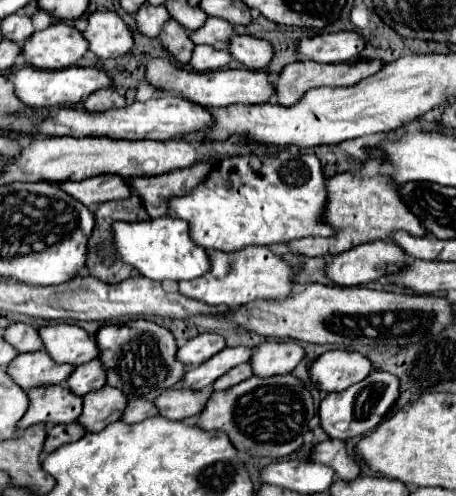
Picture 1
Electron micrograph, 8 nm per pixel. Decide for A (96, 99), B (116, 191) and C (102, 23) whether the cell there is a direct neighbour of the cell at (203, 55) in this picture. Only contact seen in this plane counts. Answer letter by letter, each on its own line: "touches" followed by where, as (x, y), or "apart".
A: apart
B: apart
C: apart

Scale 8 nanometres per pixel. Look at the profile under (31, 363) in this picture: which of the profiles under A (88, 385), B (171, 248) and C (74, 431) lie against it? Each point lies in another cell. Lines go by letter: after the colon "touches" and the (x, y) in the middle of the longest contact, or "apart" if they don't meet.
A: touches (70, 375)
B: apart
C: apart

